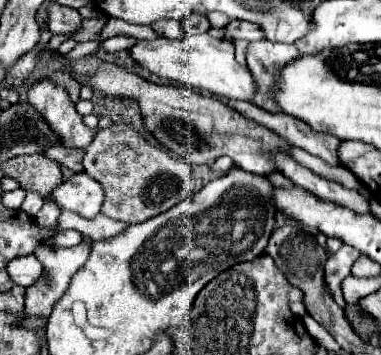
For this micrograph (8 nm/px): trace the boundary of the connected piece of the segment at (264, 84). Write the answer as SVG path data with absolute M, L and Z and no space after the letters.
M253 41L247 45L247 65L249 71L255 77L255 85L257 91L251 97L251 103L269 111L269 113L277 113L279 107L269 99L269 89L271 89L271 81L273 81L273 73L285 65L287 61L293 61L295 57L299 57L299 51L295 45L285 45L285 43L271 43L271 41Z

